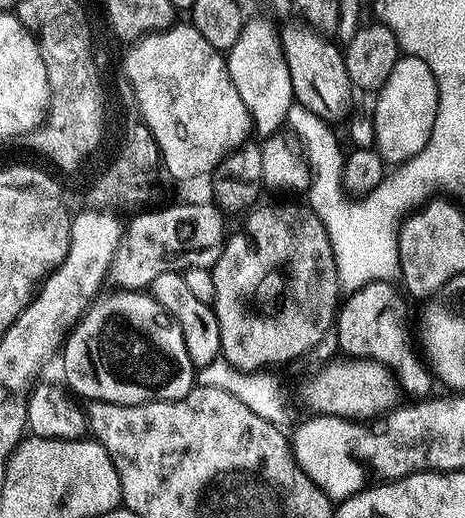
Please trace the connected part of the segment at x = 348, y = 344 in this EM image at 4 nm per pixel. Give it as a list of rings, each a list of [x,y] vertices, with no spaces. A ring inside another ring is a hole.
[[[371,282],[360,290],[351,291],[339,307],[334,336],[336,332],[345,355],[373,358],[375,362],[382,363],[395,374],[407,393],[409,390],[417,394],[414,395],[417,399],[424,400],[433,393],[434,378],[414,349],[413,339],[412,342],[408,339],[408,306],[404,303],[405,295],[394,287],[392,282]]]

